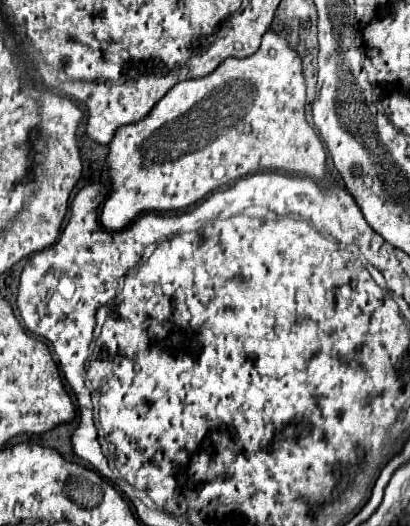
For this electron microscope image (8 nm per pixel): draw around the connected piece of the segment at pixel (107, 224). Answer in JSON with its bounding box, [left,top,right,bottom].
[101,31,326,231]

